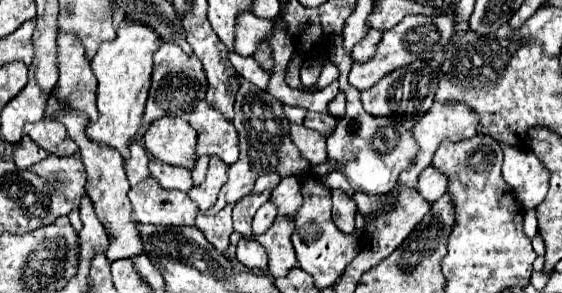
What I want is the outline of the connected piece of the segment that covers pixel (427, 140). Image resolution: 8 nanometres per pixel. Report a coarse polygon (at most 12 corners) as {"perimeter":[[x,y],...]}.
{"perimeter":[[435,102],[413,126],[415,166],[399,186],[415,186],[443,138],[477,134],[479,116],[463,102]]}

